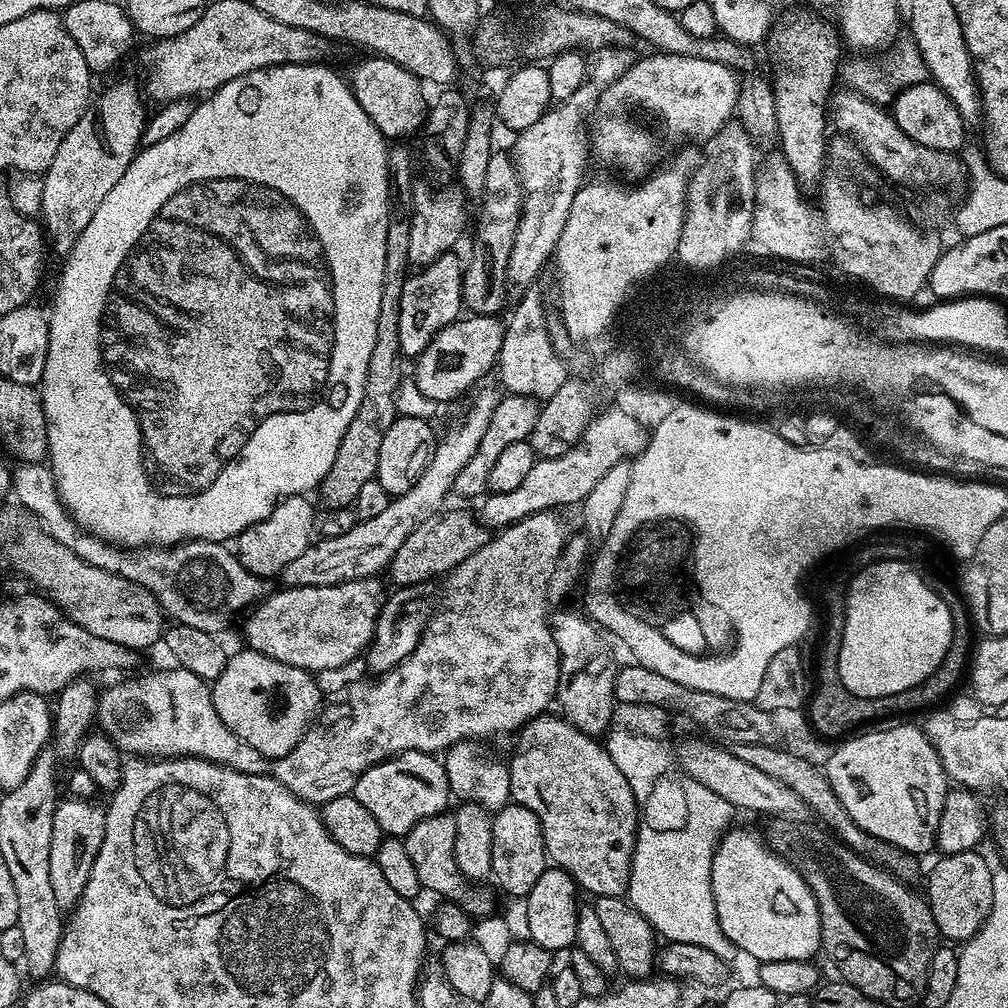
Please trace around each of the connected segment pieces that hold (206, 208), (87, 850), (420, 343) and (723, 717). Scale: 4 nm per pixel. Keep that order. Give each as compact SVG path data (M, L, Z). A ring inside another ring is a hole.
M323 63L279 64L273 68L254 70L226 82L207 98L201 99L181 129L158 141L156 145L141 147L137 151L126 174L122 174L122 178L118 178L118 183L114 185L114 190L110 190L110 194L102 198L102 206L94 210L94 218L90 218L90 223L86 230L82 230L78 242L74 242L72 249L63 257L64 269L61 270L60 281L56 284L52 312L47 313L49 349L46 350L45 372L39 380L38 391L44 404L44 418L48 427L46 460L51 467L52 477L56 480L56 488L60 491L60 500L72 519L93 537L129 550L183 544L186 540L228 542L254 522L266 518L287 496L308 494L311 493L311 488L312 491L319 489L330 466L334 466L342 434L346 434L346 426L350 426L350 418L354 418L362 402L370 354L374 354L374 338L378 338L378 306L382 306L382 286L386 270L386 218L390 177L389 145L386 137L380 133L378 126L374 126L374 122L370 122L370 118L366 118L366 110L358 106L358 98L354 98L349 81L345 77L343 80L334 69L324 67Z
M61 799L54 810L54 830L50 838L50 887L54 890L54 898L61 906L75 906L80 900L82 890L86 890L86 882L90 878L90 870L94 870L94 858L98 858L98 850L102 850L102 838L106 826L106 812L94 804L91 799Z
M445 254L434 262L413 271L404 281L402 302L398 310L398 342L405 357L415 358L430 346L430 342L446 326L461 315L464 264L456 254Z
M635 662L629 664L629 668L621 667L616 674L617 705L650 703L654 706L664 707L673 713L681 712L686 719L693 720L698 727L702 728L707 737L724 746L773 743L773 713L763 712L753 701L722 698L722 694L694 690L690 686L682 686L670 678L662 678L662 674L644 668L641 664Z

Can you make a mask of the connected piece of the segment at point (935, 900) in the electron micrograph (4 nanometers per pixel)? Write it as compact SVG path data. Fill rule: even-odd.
M973 850L950 854L949 856L941 855L939 857L940 861L928 872L926 899L930 910L934 914L934 922L945 941L956 942L952 940L958 940L957 942L965 942L971 939L972 936L978 934L979 928L983 926L987 920L987 915L990 914L991 898L994 891L992 881L994 868L993 865L988 865L978 853L979 851Z

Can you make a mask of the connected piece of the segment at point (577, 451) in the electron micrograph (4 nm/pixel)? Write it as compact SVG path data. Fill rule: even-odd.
M609 406L605 412L597 411L572 449L566 450L561 457L537 459L530 474L526 474L526 479L522 481L522 486L509 492L485 495L482 500L483 523L489 529L503 530L509 524L517 524L519 520L525 520L536 512L560 510L563 504L579 505L612 466L639 456L648 444L648 437L646 428L618 407Z

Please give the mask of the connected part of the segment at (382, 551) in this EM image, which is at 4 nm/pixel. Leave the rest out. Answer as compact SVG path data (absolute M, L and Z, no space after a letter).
M496 387L497 389L479 388L475 389L475 392L477 391L476 397L469 402L464 417L449 430L445 437L442 436L439 439L432 455L432 461L428 463L426 470L418 478L418 482L414 487L406 494L389 499L386 510L382 510L382 514L378 514L375 518L369 520L360 520L350 530L346 530L346 534L320 538L317 544L316 541L309 543L308 549L302 554L298 554L298 558L294 558L294 562L290 562L290 566L286 566L283 570L282 580L285 580L285 585L288 588L334 586L347 580L367 580L379 577L381 575L379 572L382 571L383 573L389 567L389 564L395 558L395 552L399 550L406 538L410 537L411 532L424 520L437 515L445 507L444 499L450 496L452 492L454 478L458 478L458 470L462 470L462 466L466 466L466 462L474 454L474 450L478 448L478 442L482 440L482 434L486 434L486 426L490 424L490 417L498 406L502 392L499 387Z

